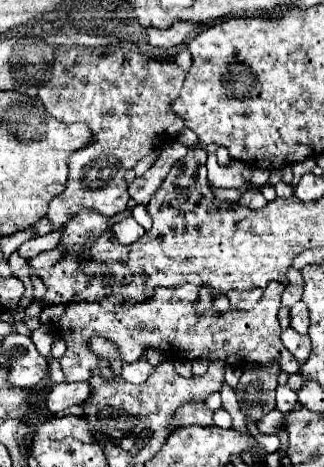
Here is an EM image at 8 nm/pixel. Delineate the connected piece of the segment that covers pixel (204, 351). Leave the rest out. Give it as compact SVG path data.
M181 285L177 289L157 289L157 293L137 305L121 303L115 309L107 309L101 303L69 303L65 305L65 313L57 323L61 337L67 341L65 355L61 357L61 367L67 381L87 381L89 377L101 375L107 381L113 379L109 369L109 361L105 357L97 357L89 349L89 337L105 337L107 341L115 341L119 357L125 363L137 361L145 349L159 349L173 359L207 359L207 361L225 361L231 367L239 367L243 363L271 365L279 363L281 371L291 375L300 373L301 365L295 357L283 347L279 335L277 311L279 305L273 301L261 299L255 309L237 311L231 309L223 315L213 315L211 311L197 315L197 295L199 287Z

